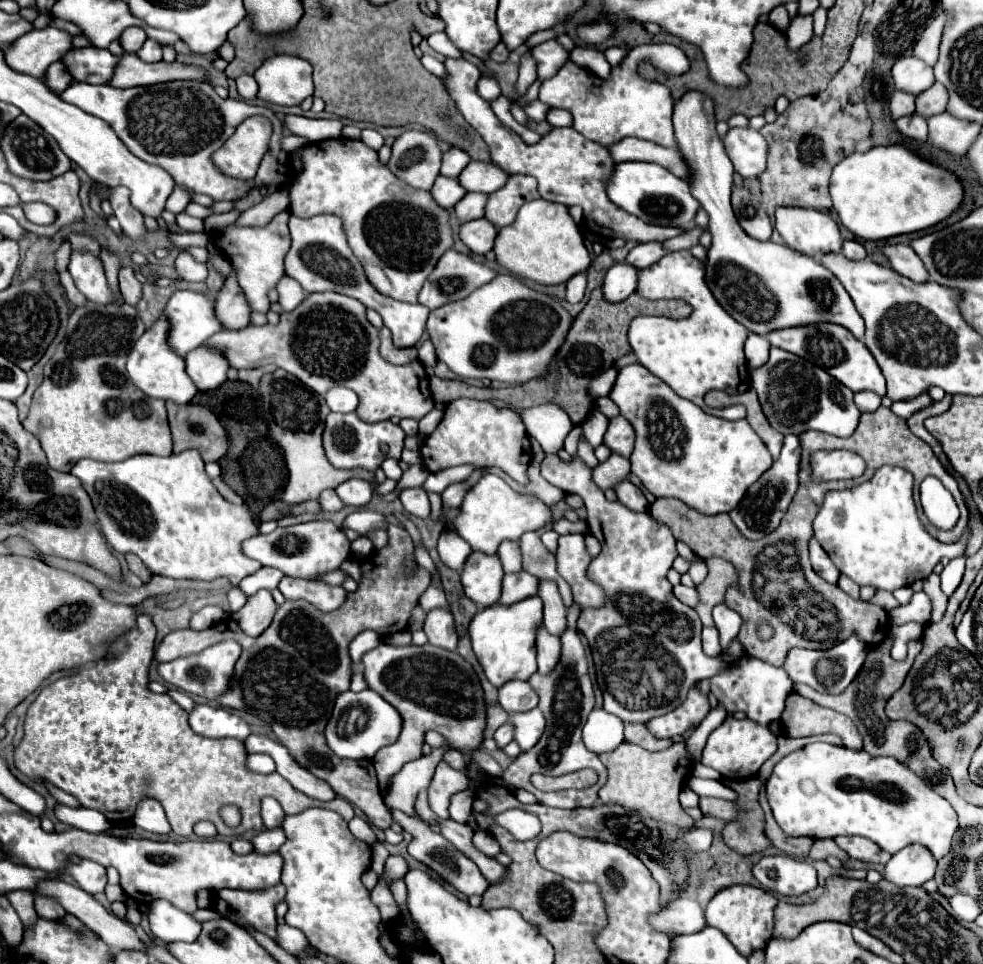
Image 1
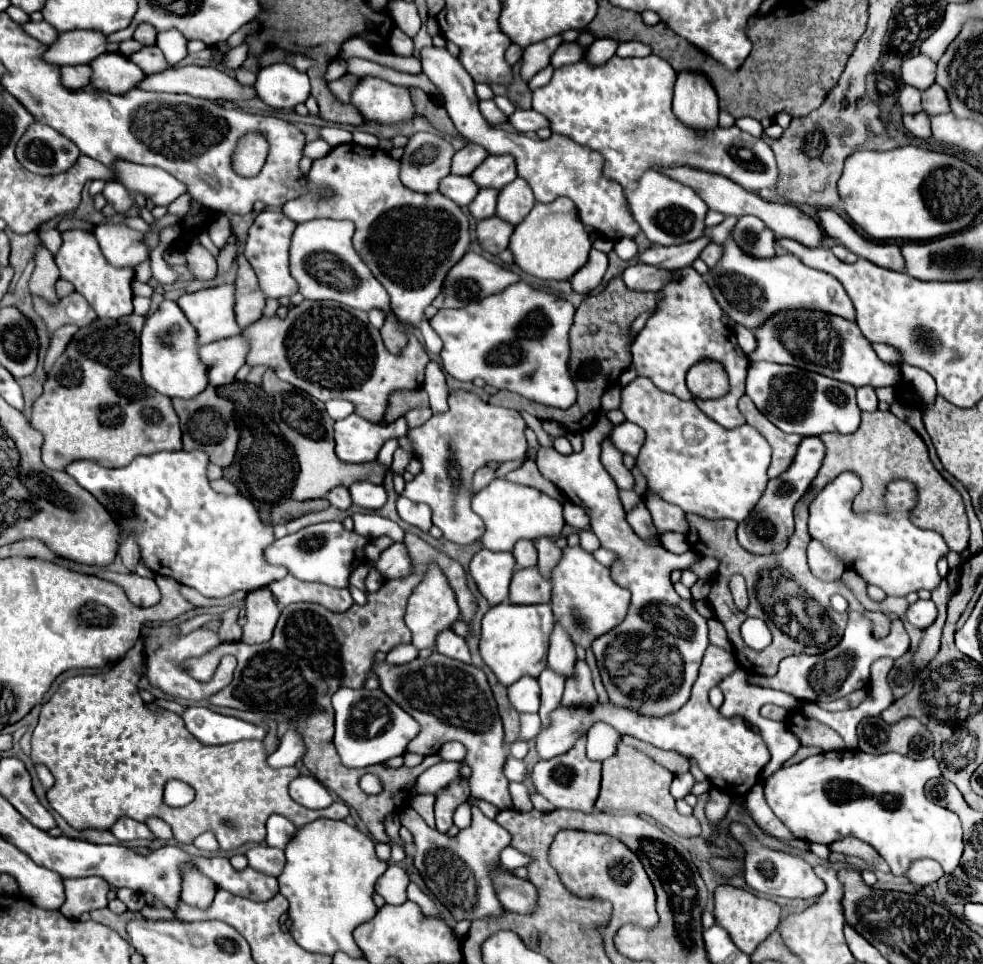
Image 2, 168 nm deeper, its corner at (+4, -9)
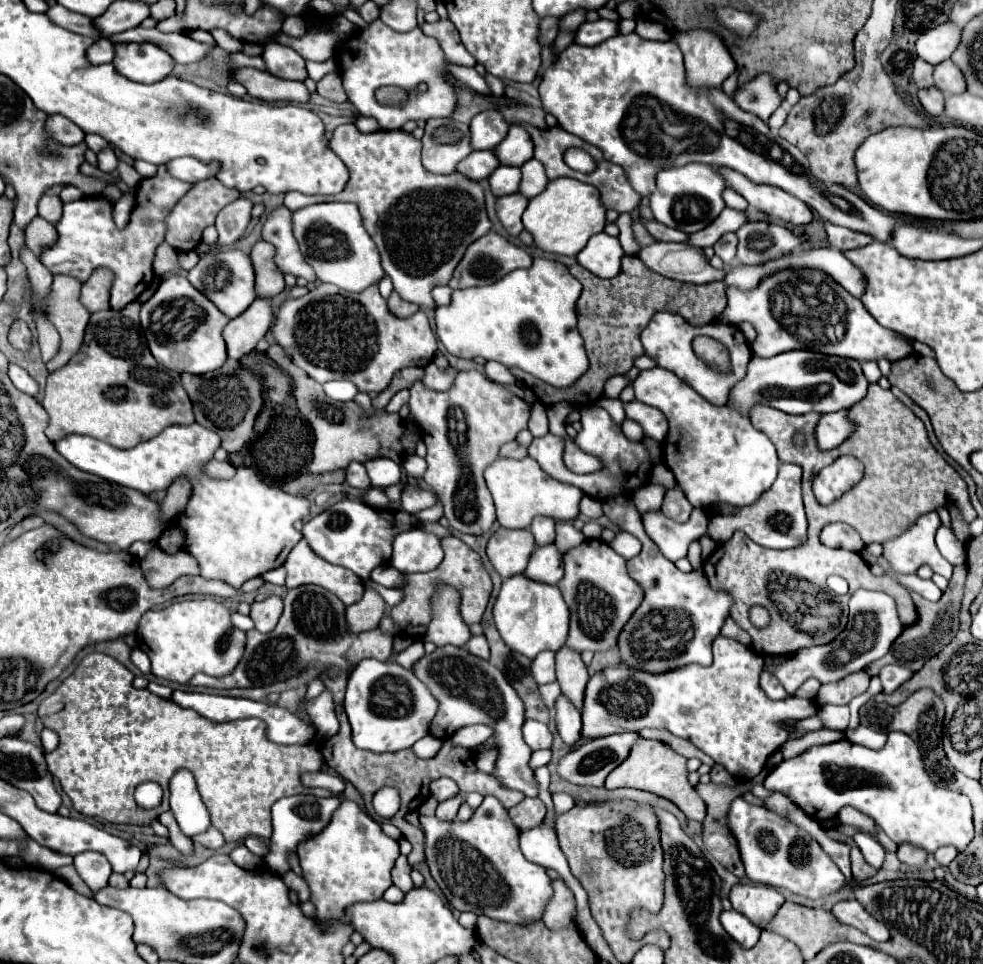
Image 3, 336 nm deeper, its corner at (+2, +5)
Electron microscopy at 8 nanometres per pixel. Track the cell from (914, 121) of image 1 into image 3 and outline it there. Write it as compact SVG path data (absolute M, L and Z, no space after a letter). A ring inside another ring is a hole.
M935 87L921 89L917 93L917 99L919 99L919 103L921 103L921 107L925 109L927 115L939 117L943 113L943 101L945 101L945 97L943 97L943 93L939 89L935 89Z

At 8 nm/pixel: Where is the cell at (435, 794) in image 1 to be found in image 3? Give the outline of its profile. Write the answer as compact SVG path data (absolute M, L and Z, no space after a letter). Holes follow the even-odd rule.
M459 793L457 797L451 797L451 799L443 801L443 803L439 803L439 807L437 807L437 817L445 819L445 821L453 821L453 819L457 817L457 811L459 811L459 807L463 805L463 801L465 801L465 795Z

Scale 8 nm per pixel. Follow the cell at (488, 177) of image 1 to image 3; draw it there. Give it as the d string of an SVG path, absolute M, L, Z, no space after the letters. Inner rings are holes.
M511 125L507 137L493 151L497 153L497 159L501 165L521 167L525 161L533 157L533 143L525 129Z

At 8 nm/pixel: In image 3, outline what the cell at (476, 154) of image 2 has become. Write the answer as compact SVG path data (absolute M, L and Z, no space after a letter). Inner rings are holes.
M489 109L475 115L469 129L471 129L473 151L485 151L485 149L495 149L505 139L509 123L501 117L497 109Z

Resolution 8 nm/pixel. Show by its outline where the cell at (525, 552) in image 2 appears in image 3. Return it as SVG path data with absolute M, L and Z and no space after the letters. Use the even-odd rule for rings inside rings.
M535 517L529 531L533 533L533 539L535 539L537 547L553 543L553 539L555 539L555 521L549 519L549 517Z

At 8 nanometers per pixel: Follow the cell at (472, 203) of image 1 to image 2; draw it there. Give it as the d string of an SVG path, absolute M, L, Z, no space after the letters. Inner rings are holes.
M481 189L479 195L475 197L475 201L469 205L469 211L475 219L487 219L495 215L495 207L497 207L497 197L499 191L495 189Z

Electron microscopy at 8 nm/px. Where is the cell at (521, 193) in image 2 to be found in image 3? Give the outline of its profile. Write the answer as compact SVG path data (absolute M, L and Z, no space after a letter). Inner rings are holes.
M529 159L523 167L521 167L521 183L519 183L519 195L533 199L535 195L539 195L545 187L547 187L547 177L545 177L545 169L537 159Z

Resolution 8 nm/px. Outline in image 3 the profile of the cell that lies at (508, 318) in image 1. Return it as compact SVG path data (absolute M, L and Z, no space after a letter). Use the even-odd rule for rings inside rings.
M535 259L529 269L517 269L493 285L453 291L451 303L435 311L437 337L455 357L483 357L509 369L519 367L547 385L563 389L589 369L575 317L579 293L581 283L565 265Z

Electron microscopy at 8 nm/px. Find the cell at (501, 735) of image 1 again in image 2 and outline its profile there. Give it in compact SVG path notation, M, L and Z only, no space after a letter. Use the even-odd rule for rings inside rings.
M523 713L521 715L521 739L529 741L541 731L541 719L537 713Z

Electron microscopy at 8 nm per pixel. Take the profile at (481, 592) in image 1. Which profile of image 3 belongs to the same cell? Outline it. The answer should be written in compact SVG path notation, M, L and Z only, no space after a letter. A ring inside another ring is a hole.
M501 527L487 541L487 557L495 571L507 579L525 571L533 547L533 535L527 529L509 531Z

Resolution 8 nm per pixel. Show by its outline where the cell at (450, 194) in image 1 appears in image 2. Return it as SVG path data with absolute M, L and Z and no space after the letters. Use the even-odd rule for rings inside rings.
M447 175L441 181L439 191L451 197L455 203L461 203L461 207L467 207L479 193L479 187L469 175Z

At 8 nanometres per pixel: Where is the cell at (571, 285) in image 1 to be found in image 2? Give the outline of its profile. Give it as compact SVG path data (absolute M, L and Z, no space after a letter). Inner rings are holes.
M591 249L589 261L571 277L573 289L577 293L589 293L595 287L599 287L601 281L603 281L603 275L607 271L607 265L609 265L607 255L597 251L597 249Z

